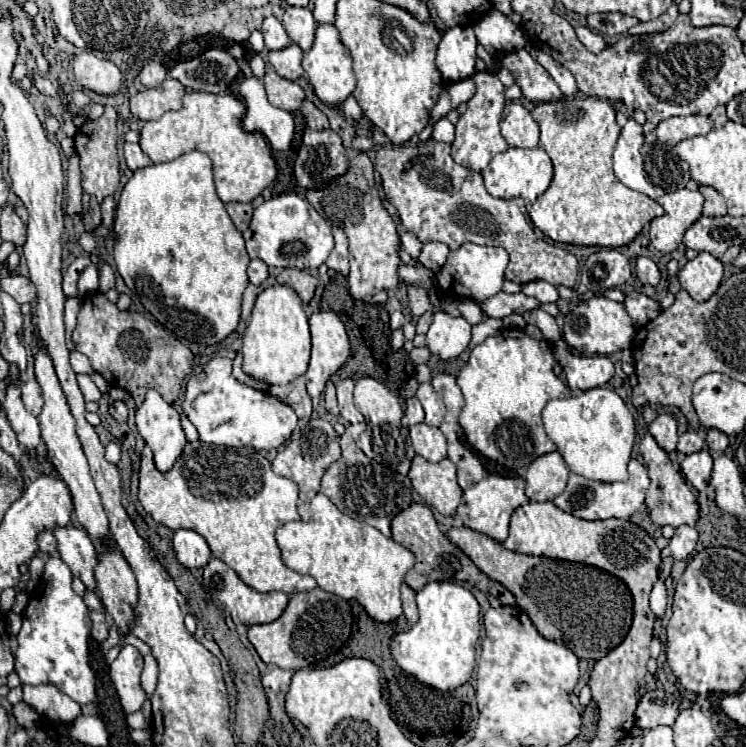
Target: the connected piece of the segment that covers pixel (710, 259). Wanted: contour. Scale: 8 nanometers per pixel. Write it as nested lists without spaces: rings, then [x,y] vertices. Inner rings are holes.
[[[701,251],[695,259],[685,263],[677,277],[681,281],[681,287],[689,291],[695,301],[707,301],[721,283],[723,263],[707,251]]]

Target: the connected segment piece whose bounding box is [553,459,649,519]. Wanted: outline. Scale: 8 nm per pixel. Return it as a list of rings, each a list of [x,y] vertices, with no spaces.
[[[631,459],[629,461],[629,479],[621,481],[621,483],[599,483],[599,481],[591,481],[591,479],[571,473],[567,489],[559,497],[555,497],[553,503],[559,509],[563,509],[565,513],[571,513],[579,519],[611,519],[611,517],[629,519],[643,505],[647,487],[649,487],[647,467],[643,463],[639,463],[637,459]]]

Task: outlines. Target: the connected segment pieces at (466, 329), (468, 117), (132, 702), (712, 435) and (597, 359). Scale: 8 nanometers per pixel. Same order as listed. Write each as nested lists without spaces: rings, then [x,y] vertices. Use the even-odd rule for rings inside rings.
[[[435,312],[433,323],[427,331],[427,347],[443,361],[457,359],[471,341],[471,325],[463,317],[453,317],[445,312]]]
[[[491,71],[475,73],[473,81],[475,81],[477,91],[467,101],[467,111],[459,117],[455,125],[457,131],[455,131],[455,141],[451,143],[451,157],[455,163],[463,167],[469,167],[473,171],[483,171],[489,165],[491,157],[509,149],[507,141],[499,133],[499,121],[505,107],[505,87],[497,79],[497,73],[491,73]]]
[[[123,645],[117,659],[111,663],[109,675],[117,689],[117,695],[125,713],[133,713],[143,707],[145,693],[139,683],[141,671],[143,671],[141,653],[133,645]]]
[[[709,429],[709,433],[707,433],[707,445],[709,445],[711,451],[723,453],[727,449],[729,441],[727,441],[727,435],[721,433],[719,429]]]
[[[559,339],[553,345],[555,359],[561,363],[567,385],[571,389],[593,389],[603,387],[615,373],[613,361],[605,355],[574,355],[571,348],[563,339]]]

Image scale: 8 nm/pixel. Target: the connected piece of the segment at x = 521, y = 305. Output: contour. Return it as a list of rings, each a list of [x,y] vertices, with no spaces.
[[[499,291],[497,295],[493,295],[493,297],[485,299],[485,301],[479,301],[479,307],[487,317],[503,319],[503,317],[507,317],[511,313],[525,313],[525,311],[537,309],[539,301],[533,299],[533,297],[527,297],[523,293],[507,295],[507,293]]]

